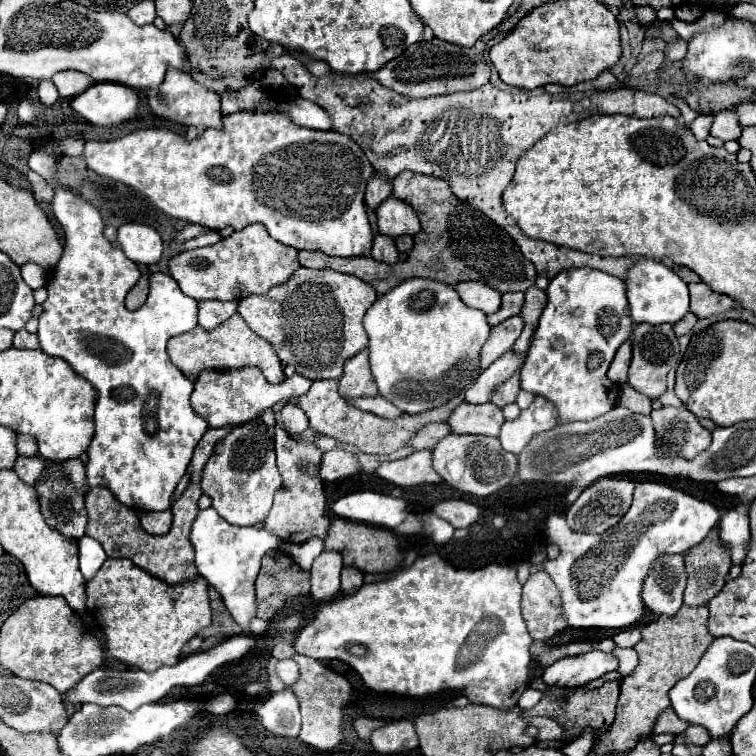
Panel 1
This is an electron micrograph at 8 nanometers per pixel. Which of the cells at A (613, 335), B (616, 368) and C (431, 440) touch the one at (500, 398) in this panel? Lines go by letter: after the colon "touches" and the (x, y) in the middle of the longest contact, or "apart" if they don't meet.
A: touches (519, 379)
B: apart
C: apart

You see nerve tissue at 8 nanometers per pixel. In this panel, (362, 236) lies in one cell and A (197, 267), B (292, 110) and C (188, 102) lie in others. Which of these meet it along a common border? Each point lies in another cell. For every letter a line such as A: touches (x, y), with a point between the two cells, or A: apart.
A: touches (269, 234)
B: touches (298, 125)
C: touches (214, 127)

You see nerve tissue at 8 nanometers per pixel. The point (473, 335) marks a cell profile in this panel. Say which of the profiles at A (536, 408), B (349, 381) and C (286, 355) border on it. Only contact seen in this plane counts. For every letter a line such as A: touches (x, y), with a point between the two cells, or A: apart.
A: apart
B: touches (371, 372)
C: touches (363, 324)

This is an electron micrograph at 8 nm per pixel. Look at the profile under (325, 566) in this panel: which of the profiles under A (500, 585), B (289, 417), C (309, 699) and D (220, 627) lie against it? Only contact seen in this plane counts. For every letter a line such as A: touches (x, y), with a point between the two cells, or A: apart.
A: touches (331, 598)
B: apart
C: apart
D: apart

